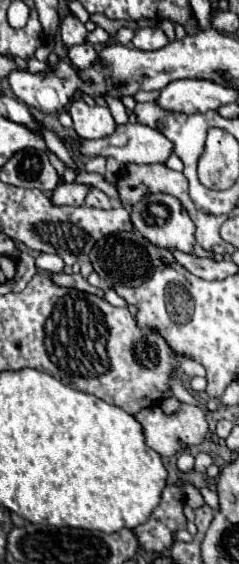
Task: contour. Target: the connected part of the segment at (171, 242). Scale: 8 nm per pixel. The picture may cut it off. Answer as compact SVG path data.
M147 194L139 204L131 208L131 222L135 230L139 230L153 246L179 250L185 254L193 254L195 246L195 224L191 222L189 214L183 210L177 198L169 194Z

